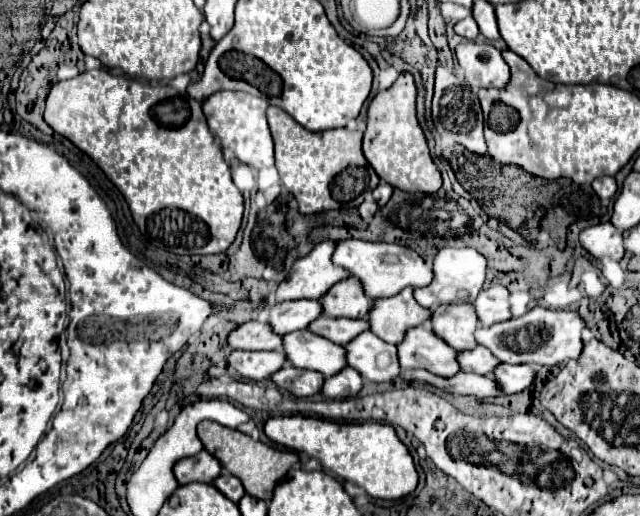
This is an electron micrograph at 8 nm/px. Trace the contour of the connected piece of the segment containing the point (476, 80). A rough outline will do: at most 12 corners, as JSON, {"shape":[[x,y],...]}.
{"shape":[[491,43],[455,47],[473,89],[503,89],[511,69]]}

